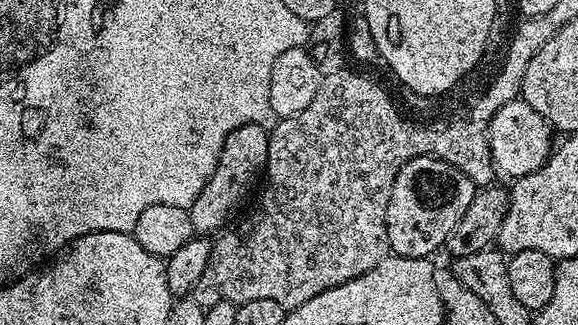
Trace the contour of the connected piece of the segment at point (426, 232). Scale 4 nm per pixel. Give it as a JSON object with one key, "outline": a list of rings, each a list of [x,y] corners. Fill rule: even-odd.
{"outline":[[[419,156],[400,167],[386,210],[389,249],[397,256],[431,257],[447,245],[478,193],[462,170],[433,156]]]}

